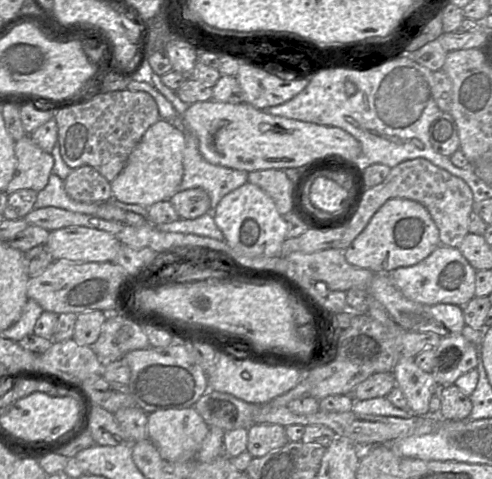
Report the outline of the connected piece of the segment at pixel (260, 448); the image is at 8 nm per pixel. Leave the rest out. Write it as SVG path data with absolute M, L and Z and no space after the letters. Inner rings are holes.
M254 424L248 428L246 451L253 458L262 457L288 442L285 427L278 424Z

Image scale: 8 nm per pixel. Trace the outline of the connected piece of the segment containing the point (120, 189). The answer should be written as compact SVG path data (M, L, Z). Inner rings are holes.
M159 119L144 133L130 153L126 164L111 182L112 197L126 204L149 207L152 204L170 200L179 192L183 176L183 157L186 147L186 132L172 121Z

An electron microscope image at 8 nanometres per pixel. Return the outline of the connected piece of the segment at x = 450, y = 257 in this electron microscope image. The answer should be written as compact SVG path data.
M439 245L419 263L398 267L386 274L391 283L412 301L426 305L443 303L463 307L475 296L476 272L458 248Z

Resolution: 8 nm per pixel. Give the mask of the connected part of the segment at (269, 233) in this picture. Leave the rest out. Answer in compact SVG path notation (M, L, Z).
M247 181L232 190L219 201L213 217L226 242L235 251L243 252L248 257L282 256L281 246L287 239L287 224L274 200L261 187Z

